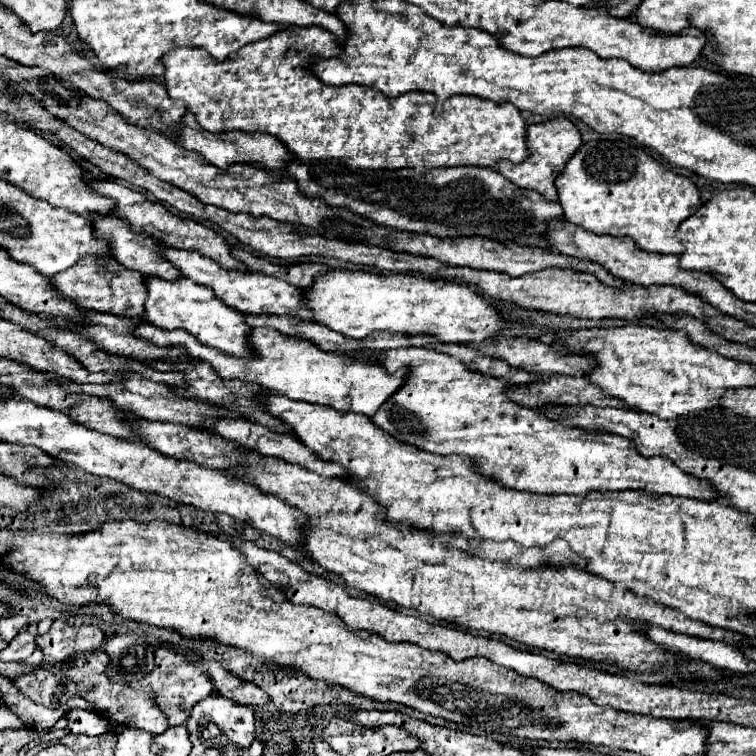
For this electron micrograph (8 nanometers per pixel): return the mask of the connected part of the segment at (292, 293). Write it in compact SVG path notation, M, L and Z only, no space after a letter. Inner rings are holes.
M160 246L160 256L164 260L168 260L170 264L174 264L182 276L194 280L196 284L208 286L214 290L214 296L220 298L226 306L242 312L242 314L288 314L288 316L296 316L300 320L312 320L312 312L306 312L306 308L300 304L300 296L302 290L298 290L296 286L278 280L274 276L266 276L266 274L258 274L258 272L238 272L238 270L228 270L222 268L218 262L210 260L208 256L202 256L198 252L190 252L190 250L178 250L178 248L170 248L170 246Z

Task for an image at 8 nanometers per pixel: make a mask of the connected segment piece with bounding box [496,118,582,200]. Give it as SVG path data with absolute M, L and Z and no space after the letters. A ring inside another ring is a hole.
M554 118L550 122L534 124L534 126L526 128L526 146L528 146L530 156L524 162L514 164L508 160L500 160L496 168L498 168L498 172L502 172L502 176L512 180L516 186L536 190L542 196L546 196L548 200L556 200L554 178L562 172L564 164L570 160L570 156L578 150L580 144L582 144L580 132L572 122L568 118Z

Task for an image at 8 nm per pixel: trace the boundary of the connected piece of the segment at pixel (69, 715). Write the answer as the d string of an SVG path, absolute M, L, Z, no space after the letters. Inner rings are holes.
M70 710L64 714L64 718L68 720L68 726L66 726L66 732L68 734L102 734L102 732L108 732L110 726L106 720L102 720L100 714L94 714L94 712L88 712L88 710Z

